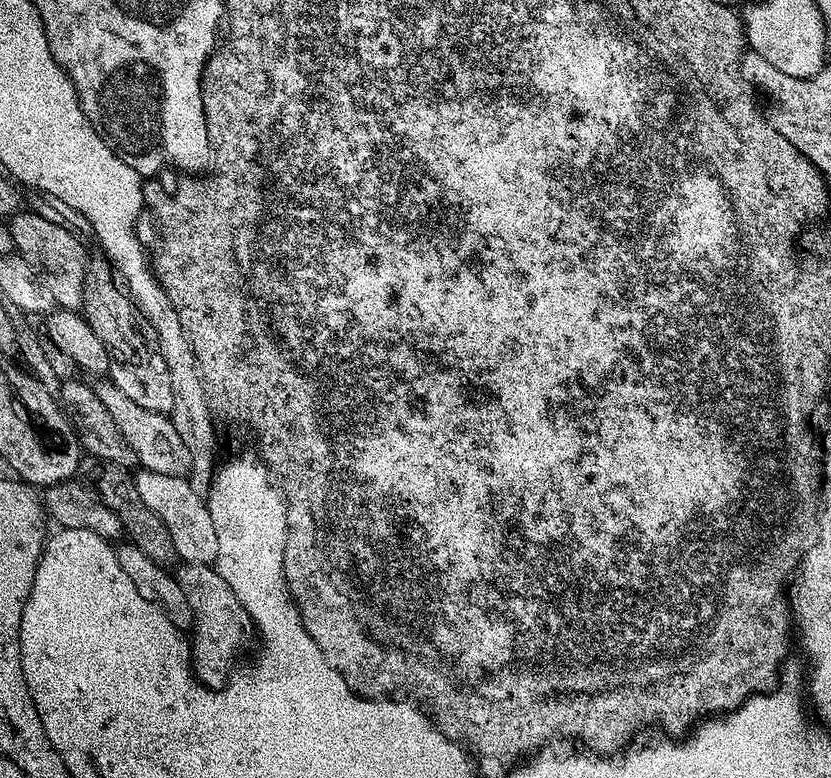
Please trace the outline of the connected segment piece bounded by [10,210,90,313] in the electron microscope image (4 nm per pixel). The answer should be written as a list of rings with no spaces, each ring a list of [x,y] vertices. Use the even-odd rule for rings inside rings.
[[[21,210],[11,217],[10,227],[15,255],[21,256],[46,282],[50,294],[54,294],[57,309],[79,313],[86,304],[86,281],[90,271],[89,253],[84,253],[84,244],[73,229],[58,222],[50,222],[47,218],[31,210]]]

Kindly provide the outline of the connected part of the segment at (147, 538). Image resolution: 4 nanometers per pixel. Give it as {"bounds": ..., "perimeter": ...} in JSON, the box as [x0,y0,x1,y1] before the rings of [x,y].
{"bounds":[79,455,177,566],"perimeter":[[[85,455],[80,461],[79,475],[89,490],[98,494],[98,498],[102,498],[102,502],[106,502],[106,506],[110,506],[110,510],[114,510],[114,514],[118,514],[124,527],[124,536],[131,543],[139,546],[155,564],[168,566],[171,565],[171,560],[177,559],[174,542],[170,538],[166,526],[158,518],[158,514],[147,508],[142,502],[142,498],[138,494],[136,477],[129,469],[118,466],[114,462],[100,460],[96,456]]]}

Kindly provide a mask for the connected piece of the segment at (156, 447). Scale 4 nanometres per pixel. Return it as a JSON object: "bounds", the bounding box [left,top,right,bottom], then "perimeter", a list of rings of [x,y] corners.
{"bounds":[95,382,190,477],"perimeter":[[[111,382],[95,385],[98,398],[102,398],[102,406],[110,410],[110,418],[114,418],[118,430],[122,430],[122,438],[134,450],[136,459],[141,469],[158,474],[174,474],[175,476],[187,477],[190,470],[190,453],[186,451],[186,445],[182,443],[182,437],[178,435],[178,430],[174,430],[174,422],[163,412],[145,410],[138,406],[138,402],[133,402],[118,390]]]}

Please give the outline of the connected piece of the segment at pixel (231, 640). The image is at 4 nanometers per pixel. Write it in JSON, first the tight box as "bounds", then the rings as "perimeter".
{"bounds":[175,564,254,689],"perimeter":[[[184,564],[175,578],[182,586],[182,594],[186,594],[186,602],[190,602],[190,610],[194,617],[194,631],[190,636],[192,649],[192,670],[197,678],[208,688],[223,689],[234,675],[232,667],[236,659],[244,652],[248,639],[253,639],[254,625],[248,612],[238,602],[229,577],[216,572],[215,567],[206,564]]]}

